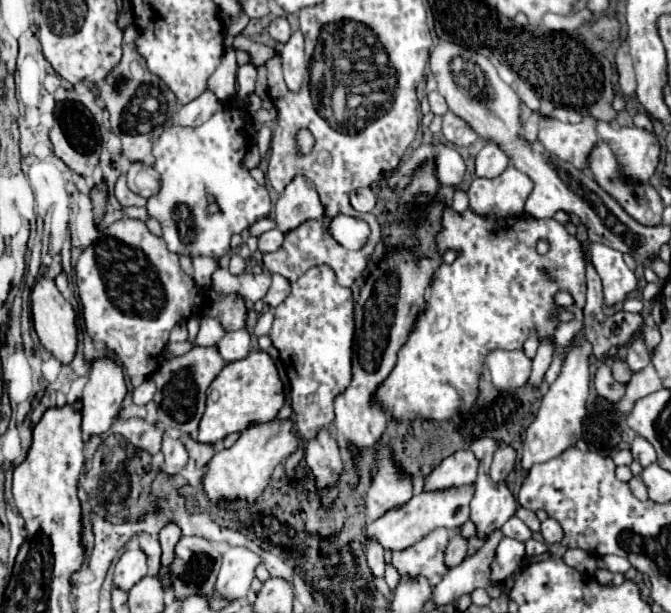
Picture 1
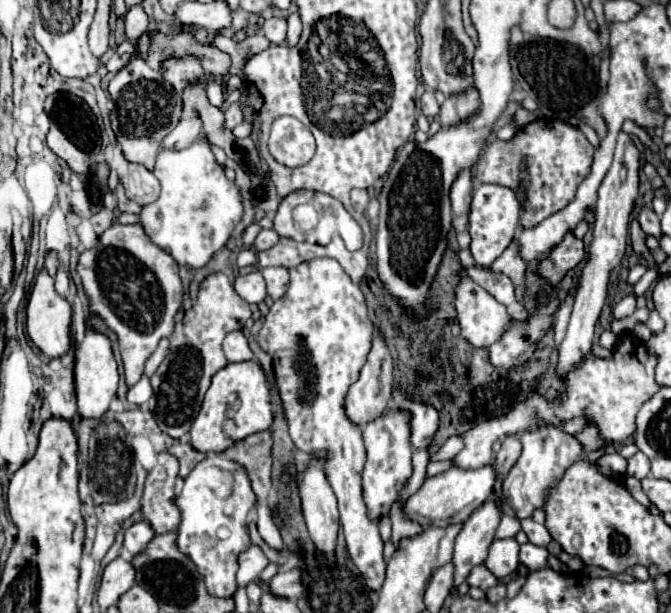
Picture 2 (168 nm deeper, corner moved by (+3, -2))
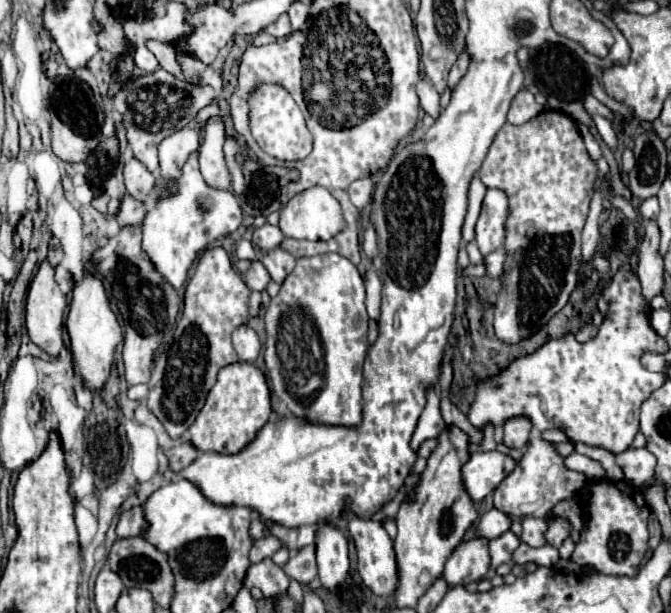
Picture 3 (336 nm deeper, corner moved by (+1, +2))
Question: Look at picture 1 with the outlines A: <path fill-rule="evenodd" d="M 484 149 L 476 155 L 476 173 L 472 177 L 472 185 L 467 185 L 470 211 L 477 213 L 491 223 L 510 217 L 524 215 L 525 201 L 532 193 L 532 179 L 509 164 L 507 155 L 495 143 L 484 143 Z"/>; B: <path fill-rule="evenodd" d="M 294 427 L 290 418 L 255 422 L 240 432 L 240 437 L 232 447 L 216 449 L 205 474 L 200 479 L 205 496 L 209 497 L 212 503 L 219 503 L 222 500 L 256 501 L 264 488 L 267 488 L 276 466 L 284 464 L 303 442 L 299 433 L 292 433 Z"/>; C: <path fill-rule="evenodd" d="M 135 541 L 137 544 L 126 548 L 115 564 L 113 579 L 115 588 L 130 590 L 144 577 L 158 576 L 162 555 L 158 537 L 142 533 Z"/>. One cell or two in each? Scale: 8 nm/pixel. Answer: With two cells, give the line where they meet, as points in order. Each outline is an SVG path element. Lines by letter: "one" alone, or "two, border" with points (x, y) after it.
A: two, border (509, 164), (502, 172), (492, 178), (473, 177)
B: one
C: two, border (137, 544), (146, 557), (148, 575)

